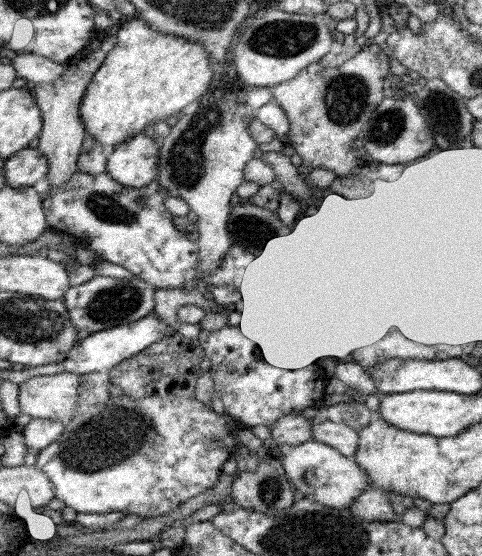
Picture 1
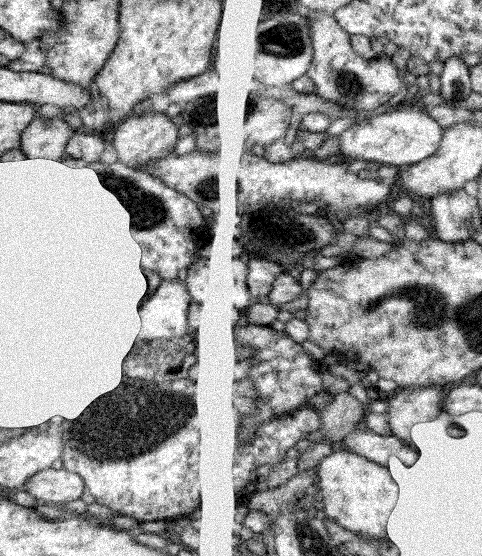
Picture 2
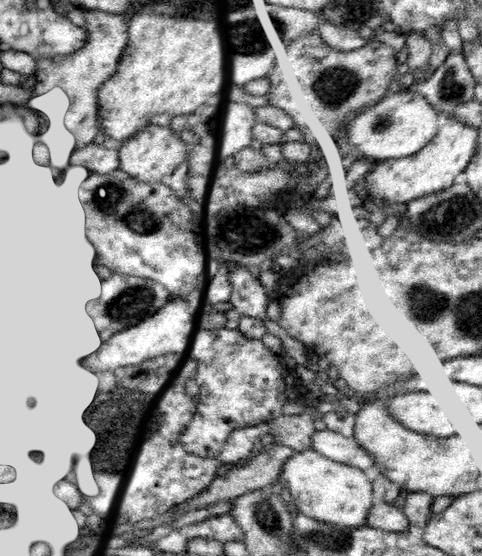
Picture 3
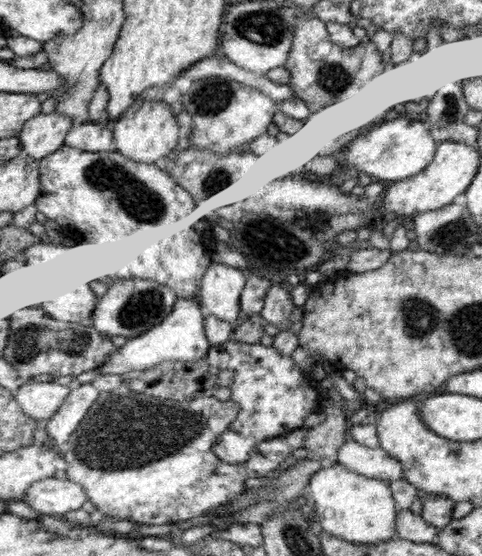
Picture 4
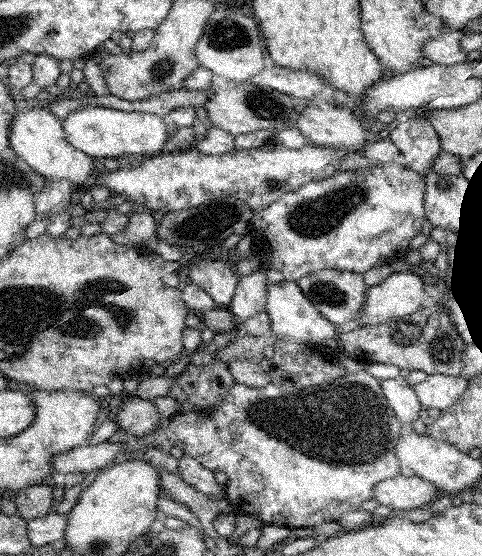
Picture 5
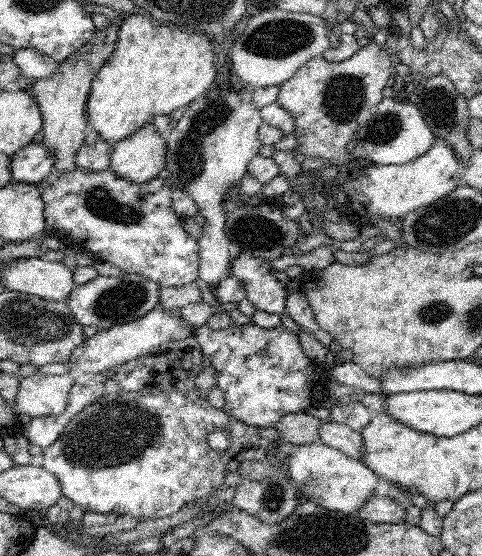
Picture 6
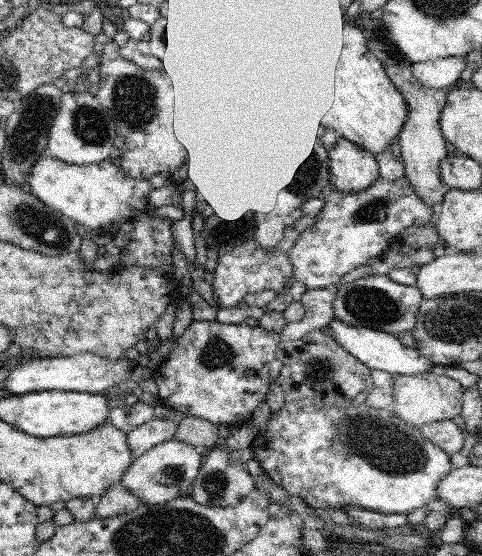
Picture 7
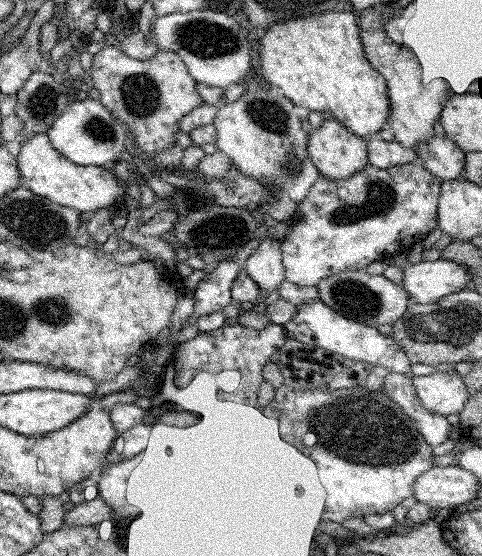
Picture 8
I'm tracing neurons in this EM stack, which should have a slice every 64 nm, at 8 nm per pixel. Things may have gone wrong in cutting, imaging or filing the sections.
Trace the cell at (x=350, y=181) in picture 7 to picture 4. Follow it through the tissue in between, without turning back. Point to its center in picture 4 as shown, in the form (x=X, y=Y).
(x=150, y=129)

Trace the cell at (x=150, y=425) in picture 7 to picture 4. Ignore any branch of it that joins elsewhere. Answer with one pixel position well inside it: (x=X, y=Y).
(x=376, y=463)

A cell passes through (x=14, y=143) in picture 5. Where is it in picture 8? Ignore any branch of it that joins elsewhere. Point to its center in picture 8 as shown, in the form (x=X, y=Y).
(x=47, y=175)

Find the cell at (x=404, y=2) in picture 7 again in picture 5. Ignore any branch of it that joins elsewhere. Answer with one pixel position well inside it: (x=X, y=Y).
(x=466, y=0)

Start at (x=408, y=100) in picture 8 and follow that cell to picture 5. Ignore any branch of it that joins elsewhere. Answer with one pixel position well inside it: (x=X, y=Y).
(x=394, y=27)

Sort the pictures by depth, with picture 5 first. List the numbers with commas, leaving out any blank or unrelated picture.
5, 2, 4, 3, 8, 6, 1, 7

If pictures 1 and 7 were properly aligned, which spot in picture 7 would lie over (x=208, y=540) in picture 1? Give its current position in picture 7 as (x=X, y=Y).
(x=273, y=540)

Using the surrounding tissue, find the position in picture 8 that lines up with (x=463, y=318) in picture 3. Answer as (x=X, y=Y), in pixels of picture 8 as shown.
(x=23, y=324)

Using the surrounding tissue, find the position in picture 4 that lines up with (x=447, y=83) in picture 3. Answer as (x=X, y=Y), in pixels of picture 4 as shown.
(x=443, y=109)

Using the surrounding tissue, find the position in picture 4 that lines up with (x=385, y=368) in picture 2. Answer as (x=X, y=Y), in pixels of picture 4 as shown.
(x=372, y=379)

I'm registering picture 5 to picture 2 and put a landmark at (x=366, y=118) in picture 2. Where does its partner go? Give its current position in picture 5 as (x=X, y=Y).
(x=137, y=112)

